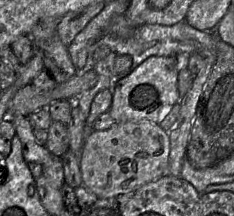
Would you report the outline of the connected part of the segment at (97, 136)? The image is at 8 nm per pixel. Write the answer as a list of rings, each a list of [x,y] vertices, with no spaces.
[[[148,120],[116,122],[107,130],[87,130],[80,152],[83,186],[100,199],[115,197],[167,175],[169,132]]]

